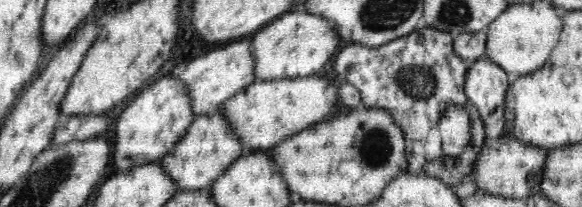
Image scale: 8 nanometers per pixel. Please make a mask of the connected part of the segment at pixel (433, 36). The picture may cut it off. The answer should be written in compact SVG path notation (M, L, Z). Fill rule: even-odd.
M421 26L414 29L409 35L392 40L381 47L367 47L360 43L351 43L347 47L341 48L338 54L336 54L333 68L338 80L354 84L359 89L362 104L365 108L387 108L389 110L393 121L399 126L399 129L405 136L408 173L412 172L412 175L422 175L422 172L426 171L425 175L440 179L442 183L452 188L456 188L473 174L476 157L480 154L481 146L486 140L485 127L480 118L475 117L469 120L472 122L469 132L470 138L462 154L454 157L442 154L442 156L436 157L436 160L433 162L427 163L424 151L426 136L438 124L438 120L444 114L444 110L448 110L450 106L461 106L464 110L474 113L474 106L466 98L463 91L469 67L454 52L453 36L450 33Z

